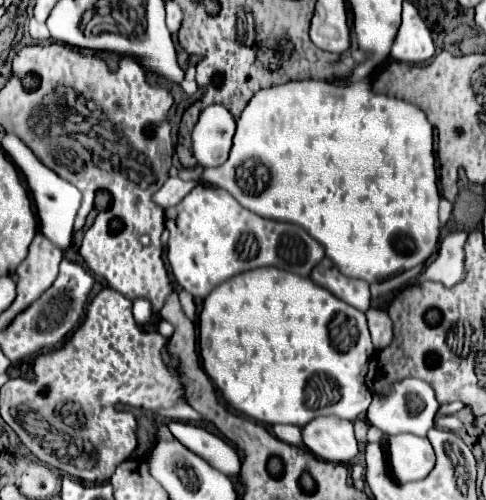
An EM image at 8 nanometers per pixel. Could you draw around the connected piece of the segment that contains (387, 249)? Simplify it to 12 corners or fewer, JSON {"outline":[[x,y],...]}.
{"outline":[[368,80],[254,94],[168,178],[298,224],[350,278],[438,248],[432,124]]}

